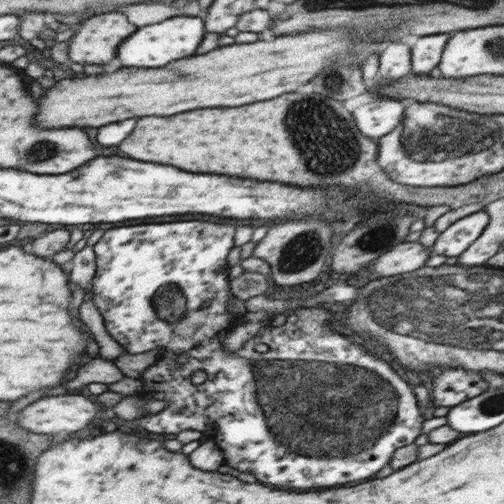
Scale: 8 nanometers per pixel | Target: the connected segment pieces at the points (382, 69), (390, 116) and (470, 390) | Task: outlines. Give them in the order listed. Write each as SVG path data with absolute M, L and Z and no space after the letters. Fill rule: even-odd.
M398 41L391 42L390 46L380 54L377 79L398 80L411 72L411 48Z
M377 98L355 109L353 117L358 130L364 136L377 140L400 124L404 110L403 100Z
M444 368L440 376L434 378L432 400L436 406L456 406L464 400L480 396L486 392L488 382L480 378L476 372Z

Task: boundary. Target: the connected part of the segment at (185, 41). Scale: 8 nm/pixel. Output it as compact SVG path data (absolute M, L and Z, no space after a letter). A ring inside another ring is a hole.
M174 16L160 24L150 24L150 26L140 28L140 32L136 32L136 36L128 36L128 40L124 40L124 44L120 46L120 56L116 56L116 58L120 60L123 67L160 68L160 66L170 64L172 60L180 60L180 58L194 55L196 48L202 42L204 33L206 33L204 20L200 17Z

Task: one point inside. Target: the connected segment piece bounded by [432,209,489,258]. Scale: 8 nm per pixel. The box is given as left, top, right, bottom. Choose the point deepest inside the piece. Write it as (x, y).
(456, 238)

